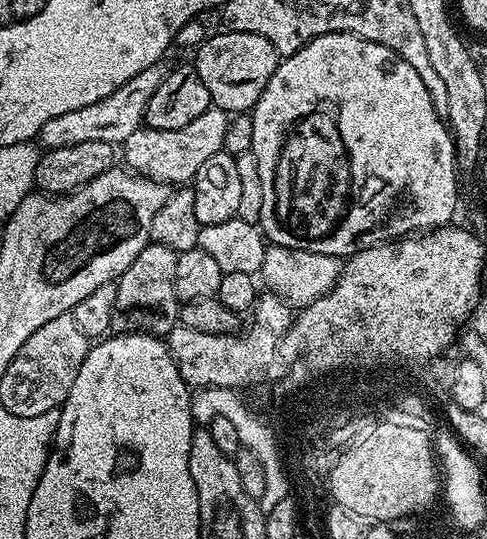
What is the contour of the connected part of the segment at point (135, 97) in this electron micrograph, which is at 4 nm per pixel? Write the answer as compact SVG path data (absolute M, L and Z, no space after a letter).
M161 65L143 69L143 73L135 73L131 81L119 85L107 97L95 101L95 105L83 105L79 109L71 109L71 113L59 113L59 117L51 117L47 125L41 127L39 143L45 151L63 149L63 145L75 145L79 141L107 141L114 145L124 144L135 129L145 122L145 110L151 101L155 89L159 89L165 80L167 71Z

